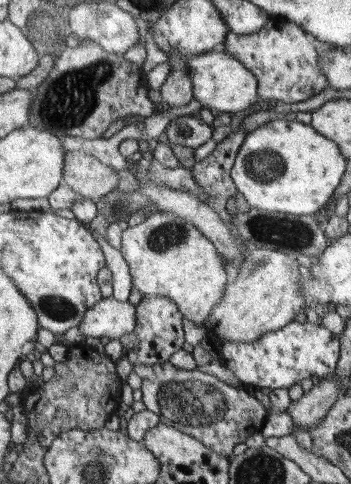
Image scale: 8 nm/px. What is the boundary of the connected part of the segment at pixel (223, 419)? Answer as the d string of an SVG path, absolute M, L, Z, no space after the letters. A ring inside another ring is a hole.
M169 361L155 365L134 365L132 370L142 382L142 401L146 409L158 415L160 423L182 430L209 449L233 457L234 446L244 443L260 431L268 409L262 407L250 393L223 383L198 370L180 370Z

